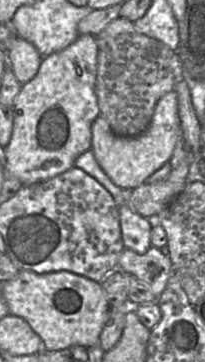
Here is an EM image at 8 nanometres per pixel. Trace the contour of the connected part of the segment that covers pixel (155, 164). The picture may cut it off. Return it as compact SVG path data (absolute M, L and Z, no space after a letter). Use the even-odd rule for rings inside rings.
M171 91L158 100L148 128L139 136L116 135L101 114L93 121L91 134L91 150L106 175L124 190L136 188L170 161L177 138L181 134L177 94Z

